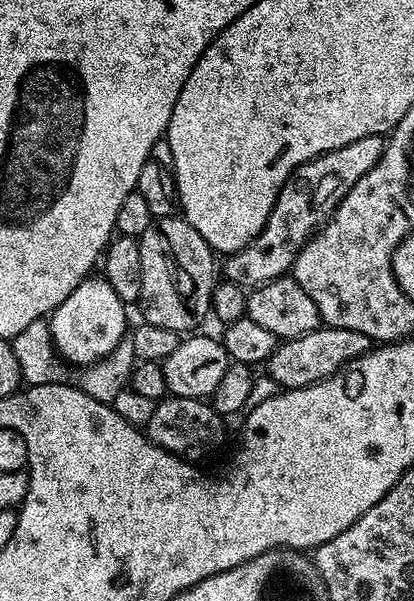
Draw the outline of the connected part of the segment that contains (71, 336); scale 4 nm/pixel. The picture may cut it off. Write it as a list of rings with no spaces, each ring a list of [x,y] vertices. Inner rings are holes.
[[[102,277],[83,279],[78,289],[74,289],[74,293],[57,306],[48,319],[56,354],[65,364],[76,363],[77,368],[88,367],[106,357],[126,338],[130,322],[124,311],[127,311],[126,304]]]

